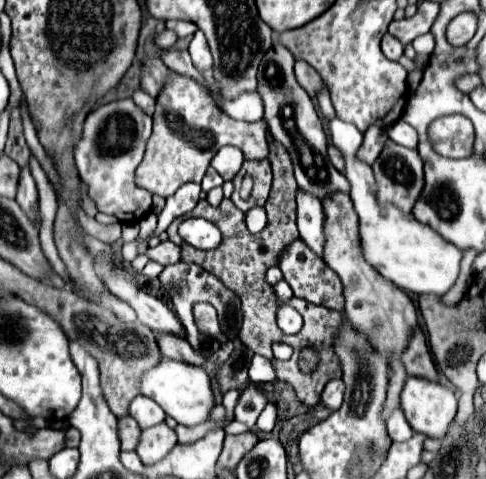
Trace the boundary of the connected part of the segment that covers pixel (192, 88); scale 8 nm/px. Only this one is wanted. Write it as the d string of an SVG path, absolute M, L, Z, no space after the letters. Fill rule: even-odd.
M171 72L157 96L153 114L153 134L147 142L143 162L135 172L135 184L157 196L171 196L187 182L201 182L211 158L221 146L237 146L245 160L261 160L267 156L267 122L237 122L225 116L209 98L205 86L197 80Z

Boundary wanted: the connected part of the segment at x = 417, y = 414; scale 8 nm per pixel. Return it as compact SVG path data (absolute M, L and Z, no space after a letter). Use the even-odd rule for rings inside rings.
M411 376L407 378L401 392L401 410L415 432L421 432L429 438L443 438L457 414L457 396L455 396L455 390L445 384Z

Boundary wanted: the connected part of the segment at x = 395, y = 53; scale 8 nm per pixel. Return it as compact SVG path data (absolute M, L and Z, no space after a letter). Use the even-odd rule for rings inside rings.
M385 34L385 36L383 36L383 40L381 40L381 50L383 50L383 54L385 54L389 60L395 60L395 62L403 56L403 44L401 44L395 36L391 36L391 34Z

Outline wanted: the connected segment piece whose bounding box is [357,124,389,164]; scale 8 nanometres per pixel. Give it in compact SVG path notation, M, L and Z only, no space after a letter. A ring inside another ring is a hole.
M369 126L369 130L365 132L365 138L363 138L363 144L357 152L357 156L361 156L361 160L365 160L367 164L373 164L377 160L377 156L381 154L381 148L385 146L387 142L387 132L381 128L381 126Z

